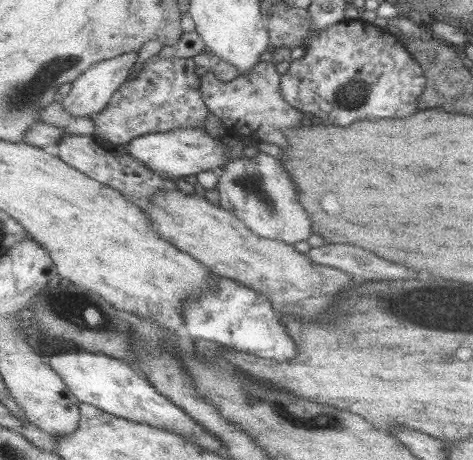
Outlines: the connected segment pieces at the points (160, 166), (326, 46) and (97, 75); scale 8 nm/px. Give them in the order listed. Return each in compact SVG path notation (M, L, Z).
M178 128L171 132L146 134L134 138L127 146L127 153L139 159L143 165L154 170L159 176L171 181L184 176L197 176L201 171L217 170L229 161L220 139L215 141L205 133L204 128Z
M359 18L354 21L343 21L339 24L333 24L321 32L315 30L315 25L311 28L313 36L311 36L311 44L305 48L306 54L301 57L299 60L295 60L291 63L287 72L282 76L282 94L290 103L291 106L302 110L303 112L310 112L317 117L320 117L321 120L329 124L339 124L339 126L349 126L357 120L369 120L369 118L405 118L409 114L415 114L419 112L417 108L417 102L424 94L427 87L428 78L426 77L426 70L422 67L422 64L419 63L411 52L407 50L403 42L397 38L397 35L389 34L384 28L375 26L369 22L360 21Z
M133 51L111 60L95 63L74 84L61 101L67 112L89 117L103 110L119 88L125 84L139 60L139 52Z

